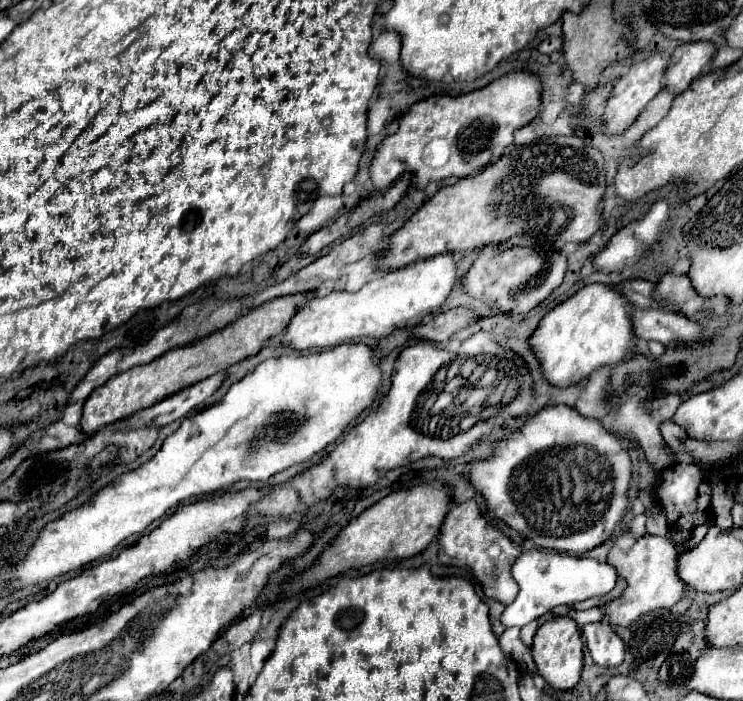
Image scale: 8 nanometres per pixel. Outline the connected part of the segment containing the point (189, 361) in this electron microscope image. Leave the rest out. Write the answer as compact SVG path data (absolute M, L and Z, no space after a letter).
M282 296L282 298L268 300L268 302L252 308L252 310L248 310L244 316L240 316L238 320L228 324L226 328L200 338L194 344L172 348L166 354L158 356L150 364L134 366L128 372L120 372L120 374L112 376L106 384L98 386L88 396L88 400L84 404L80 428L90 436L108 424L114 424L122 418L128 418L134 412L148 408L148 406L164 400L166 396L170 396L170 394L174 394L186 386L192 386L192 384L208 378L216 372L230 368L232 364L252 356L252 354L256 354L268 338L282 332L282 328L294 316L298 302L300 302L300 296Z

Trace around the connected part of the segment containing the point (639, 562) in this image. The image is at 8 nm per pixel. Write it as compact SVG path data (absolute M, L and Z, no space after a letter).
M642 536L630 550L612 548L608 554L608 562L616 568L618 576L622 576L628 582L628 588L618 600L604 606L606 618L612 624L628 626L644 612L672 608L678 600L682 600L690 592L690 588L686 588L686 584L682 584L682 580L678 578L678 556L680 554L676 546L662 536Z

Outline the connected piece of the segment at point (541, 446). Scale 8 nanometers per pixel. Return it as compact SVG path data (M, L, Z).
M560 404L542 408L522 426L522 430L502 440L490 458L476 462L470 472L470 482L482 492L488 510L496 518L504 520L522 536L530 538L536 546L558 552L584 554L602 546L624 520L628 512L632 462L622 442L614 434L606 432L598 420L584 418L576 408Z

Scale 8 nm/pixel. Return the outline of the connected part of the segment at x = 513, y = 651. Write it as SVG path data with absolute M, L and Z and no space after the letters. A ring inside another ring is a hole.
M507 628L499 637L499 644L503 652L515 661L523 661L530 670L535 669L531 649L523 644L519 638L520 628Z

